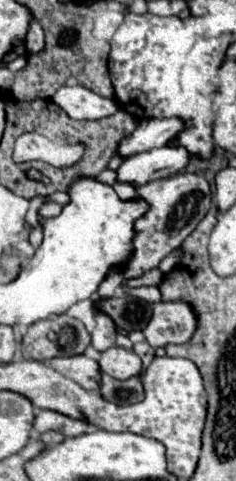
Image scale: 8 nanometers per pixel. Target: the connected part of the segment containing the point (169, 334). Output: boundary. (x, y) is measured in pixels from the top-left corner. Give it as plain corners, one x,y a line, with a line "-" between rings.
158,301
152,305
152,319
144,335
152,347
188,343
198,327
198,315
188,301

